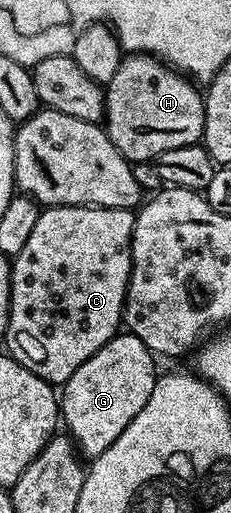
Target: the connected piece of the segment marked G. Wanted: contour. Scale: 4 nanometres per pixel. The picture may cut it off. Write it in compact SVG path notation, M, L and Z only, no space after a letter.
M120 331L113 339L109 339L109 343L105 343L105 347L101 347L101 351L85 359L85 363L81 363L81 367L77 367L77 371L73 371L67 381L62 382L61 421L65 429L67 425L66 432L84 458L100 457L119 438L121 431L125 431L125 427L133 423L137 411L141 411L141 407L149 403L149 395L153 395L153 387L157 380L154 360L156 361L156 358L151 350L145 343L141 343L141 339L137 339L137 335L129 331Z

